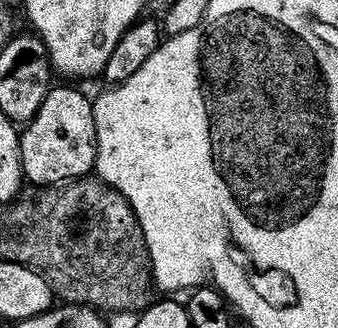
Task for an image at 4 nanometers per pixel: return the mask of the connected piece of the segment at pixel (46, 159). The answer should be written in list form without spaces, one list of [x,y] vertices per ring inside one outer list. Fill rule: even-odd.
[[[51,86],[40,108],[19,132],[19,161],[24,177],[35,186],[61,184],[88,175],[95,166],[92,97],[79,88]]]

